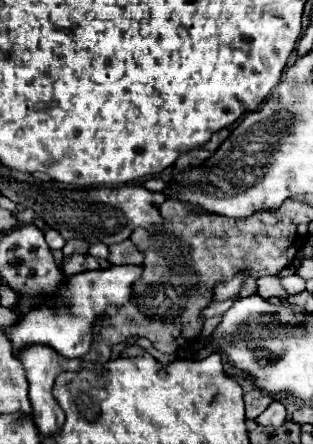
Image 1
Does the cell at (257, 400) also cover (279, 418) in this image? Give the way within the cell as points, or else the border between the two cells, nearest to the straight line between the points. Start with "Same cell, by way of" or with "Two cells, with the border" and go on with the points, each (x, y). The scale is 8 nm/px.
Two cells, with the border (256, 421), (256, 418), (272, 402), (276, 400), (281, 401)

